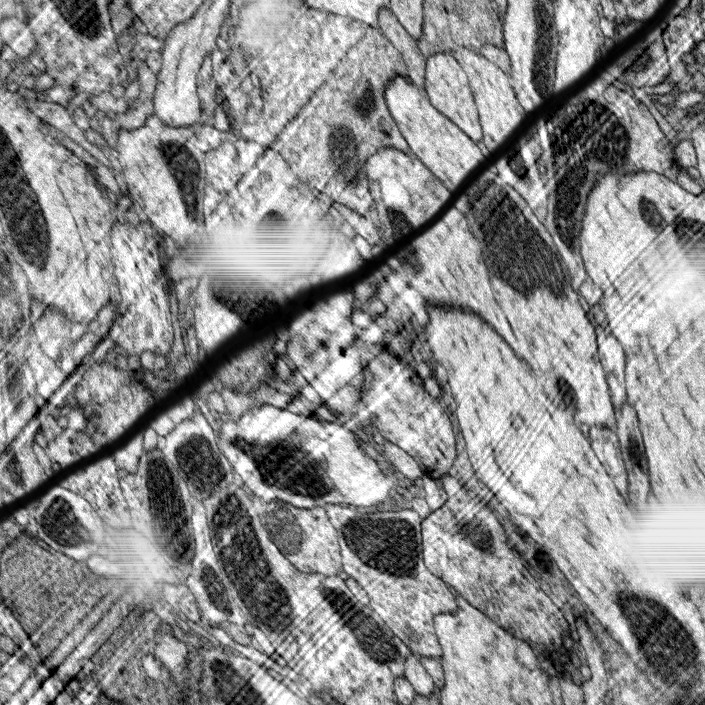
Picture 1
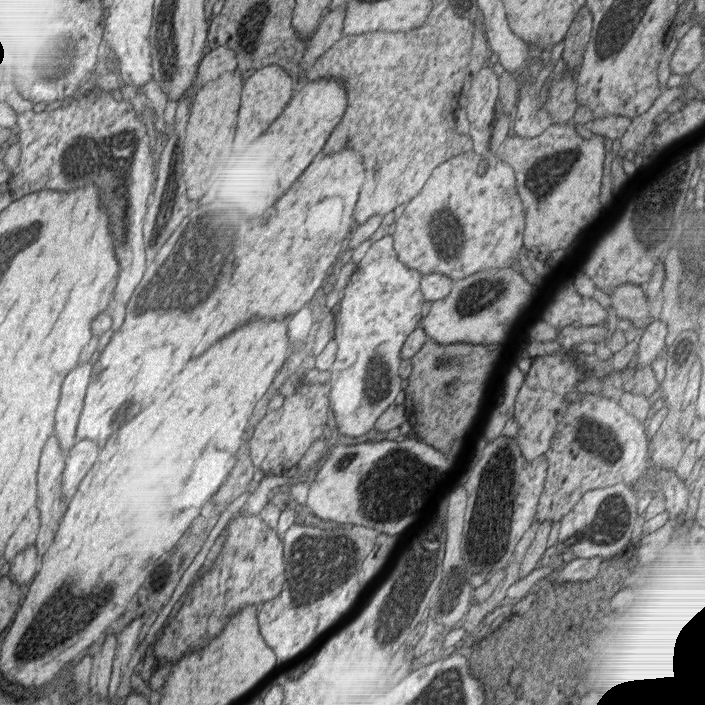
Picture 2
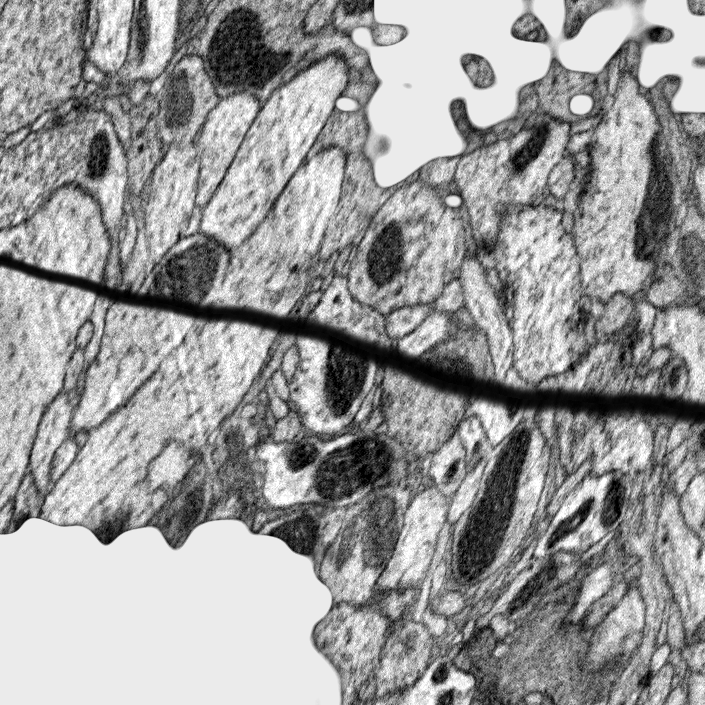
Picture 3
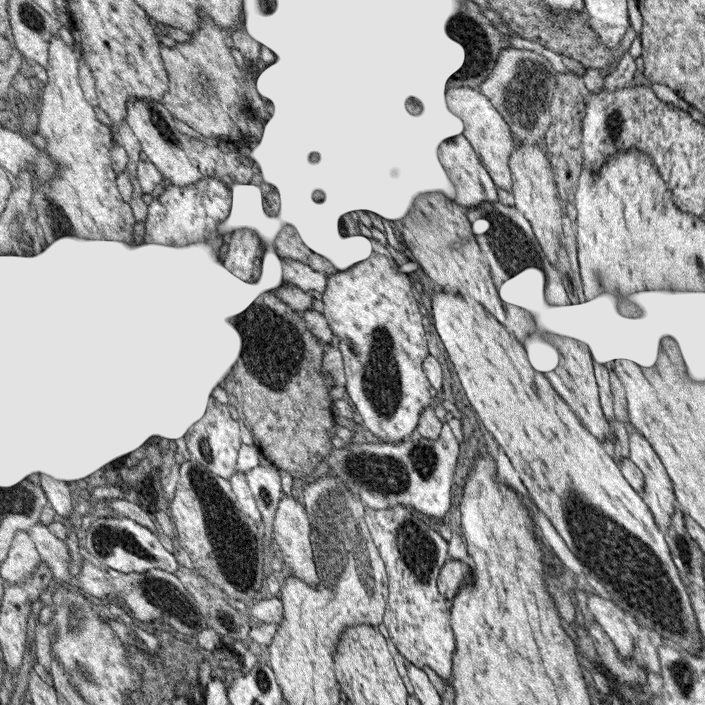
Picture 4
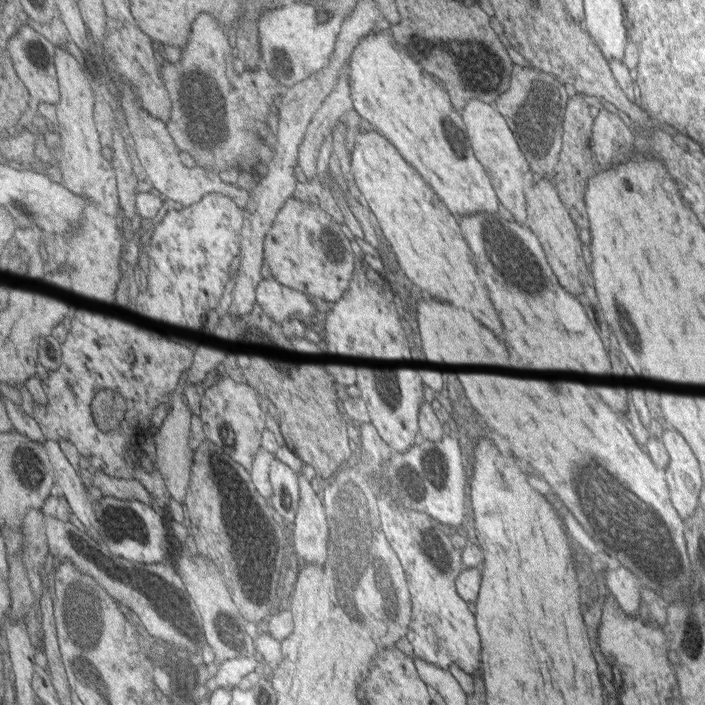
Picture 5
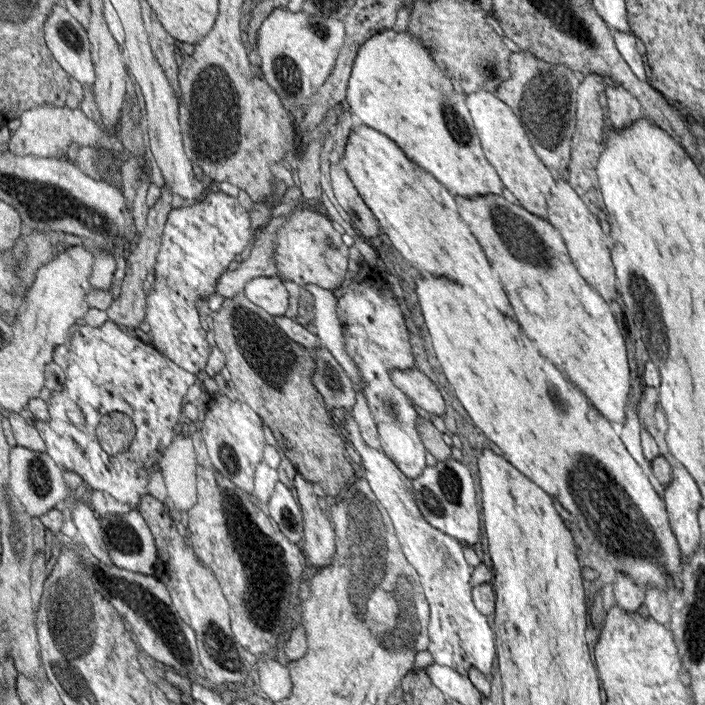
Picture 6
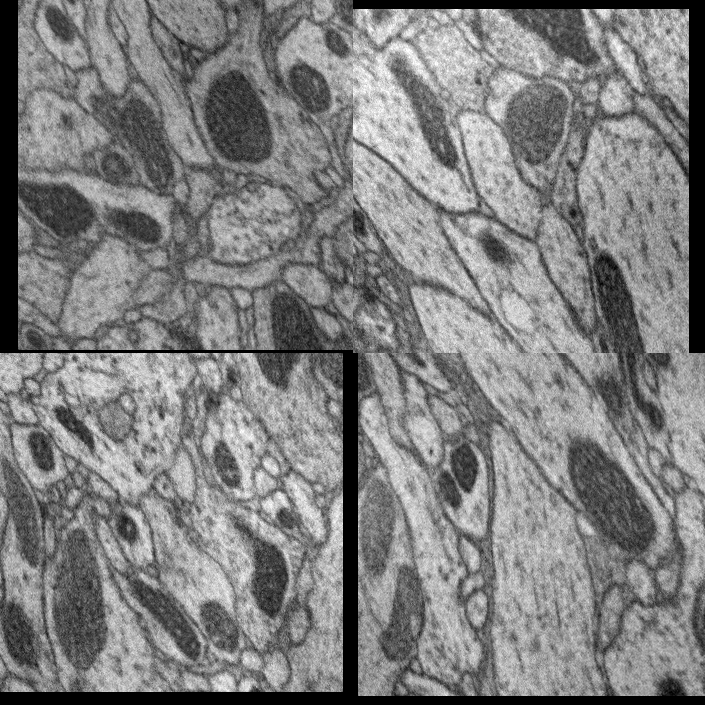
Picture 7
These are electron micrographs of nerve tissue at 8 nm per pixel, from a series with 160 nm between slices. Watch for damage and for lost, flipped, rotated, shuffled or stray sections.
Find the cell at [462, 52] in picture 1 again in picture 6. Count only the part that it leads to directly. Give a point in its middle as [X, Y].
[567, 214]

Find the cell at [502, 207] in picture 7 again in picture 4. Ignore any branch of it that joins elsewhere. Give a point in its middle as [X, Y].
[488, 134]

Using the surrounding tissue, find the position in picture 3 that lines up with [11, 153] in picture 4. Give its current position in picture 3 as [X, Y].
[680, 162]

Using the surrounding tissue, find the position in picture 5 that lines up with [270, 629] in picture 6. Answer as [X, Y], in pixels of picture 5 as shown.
[278, 612]

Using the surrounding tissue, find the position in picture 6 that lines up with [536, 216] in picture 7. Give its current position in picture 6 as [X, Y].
[566, 211]

